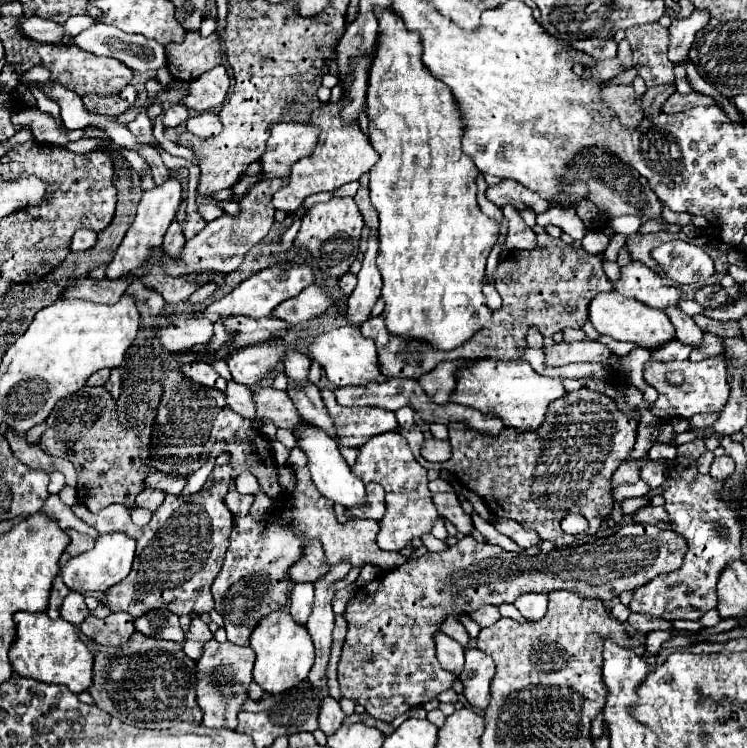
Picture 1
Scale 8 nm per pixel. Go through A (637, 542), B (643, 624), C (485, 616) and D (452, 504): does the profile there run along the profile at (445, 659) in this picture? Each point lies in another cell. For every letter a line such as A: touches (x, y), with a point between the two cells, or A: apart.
A: touches (438, 659)
B: apart
C: apart
D: apart

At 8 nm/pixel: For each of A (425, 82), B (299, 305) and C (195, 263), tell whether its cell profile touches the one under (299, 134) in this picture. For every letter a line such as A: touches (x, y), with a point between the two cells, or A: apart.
A: apart
B: apart
C: touches (274, 177)

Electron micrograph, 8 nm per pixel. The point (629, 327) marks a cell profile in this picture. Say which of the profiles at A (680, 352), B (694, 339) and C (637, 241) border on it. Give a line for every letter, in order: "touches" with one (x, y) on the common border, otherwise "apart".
A: touches (664, 345)
B: touches (671, 322)
C: apart

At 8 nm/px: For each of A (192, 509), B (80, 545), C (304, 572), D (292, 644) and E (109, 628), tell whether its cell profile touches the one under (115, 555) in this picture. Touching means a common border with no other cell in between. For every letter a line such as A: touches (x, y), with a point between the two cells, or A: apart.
A: touches (133, 556)
B: touches (79, 554)
C: apart
D: apart
E: apart

